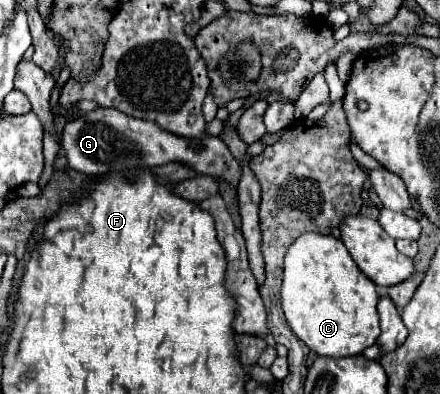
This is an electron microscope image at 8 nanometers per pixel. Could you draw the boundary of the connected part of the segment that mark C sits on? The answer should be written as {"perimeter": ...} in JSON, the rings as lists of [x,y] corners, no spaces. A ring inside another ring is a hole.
{"perimeter":[[[305,233],[289,247],[283,263],[281,307],[293,333],[317,355],[349,357],[371,347],[379,337],[379,291],[361,273],[341,239]]]}

